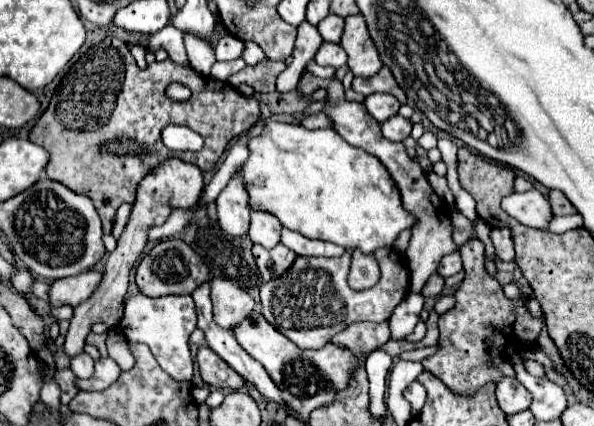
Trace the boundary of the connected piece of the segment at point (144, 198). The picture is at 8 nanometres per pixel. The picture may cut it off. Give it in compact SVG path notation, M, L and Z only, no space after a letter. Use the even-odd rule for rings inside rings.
M165 159L161 165L157 165L149 175L143 177L141 185L137 187L137 199L133 203L133 211L131 217L117 241L117 249L109 255L107 265L105 265L105 273L103 273L103 281L97 287L97 291L83 303L79 303L75 307L75 315L71 319L69 325L69 333L65 335L65 345L63 351L67 357L75 357L79 353L83 353L85 347L85 337L91 333L91 325L99 323L103 319L111 319L111 325L117 325L117 319L121 317L123 311L123 301L125 301L125 293L127 293L127 281L129 281L129 271L135 263L135 259L143 253L145 245L147 245L147 231L149 227L155 225L163 225L169 217L169 213L177 207L193 207L199 199L203 191L203 171L197 169L191 163L185 163L181 159Z

